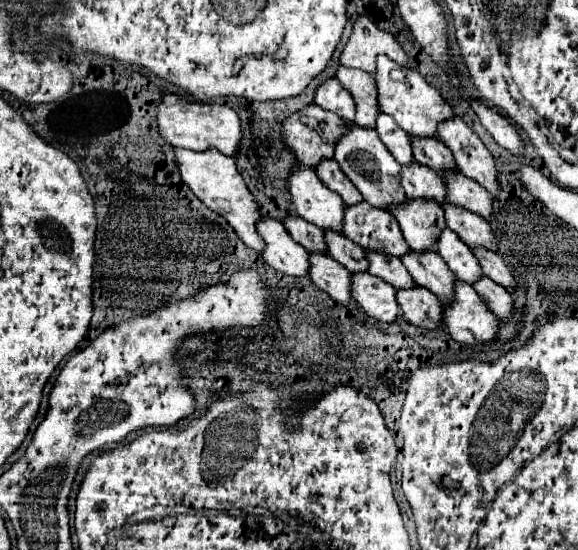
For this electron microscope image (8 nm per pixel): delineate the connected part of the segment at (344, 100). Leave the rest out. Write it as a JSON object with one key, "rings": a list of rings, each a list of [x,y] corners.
{"rings":[[[328,79],[326,83],[322,83],[316,91],[316,99],[314,103],[318,107],[324,107],[326,111],[336,113],[340,119],[352,123],[354,121],[354,113],[356,113],[356,105],[352,95],[340,85],[340,81],[336,79]]]}

